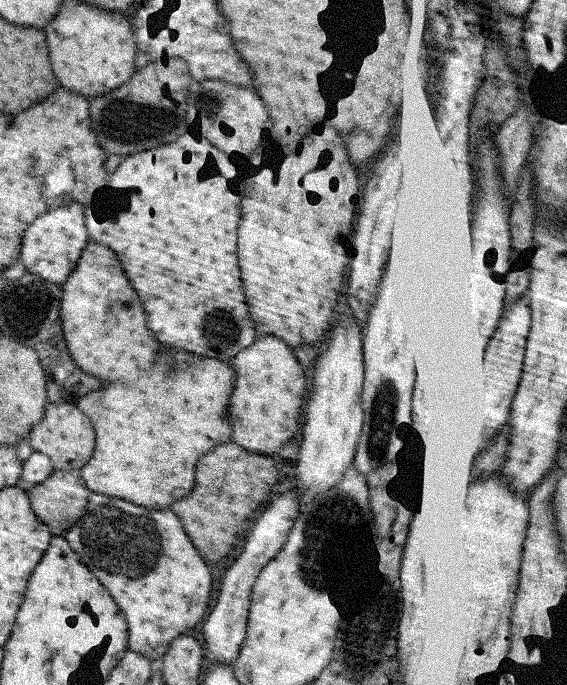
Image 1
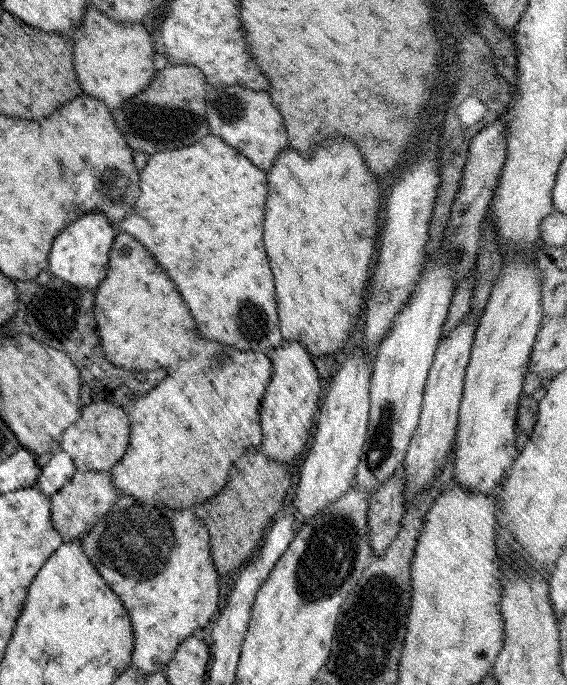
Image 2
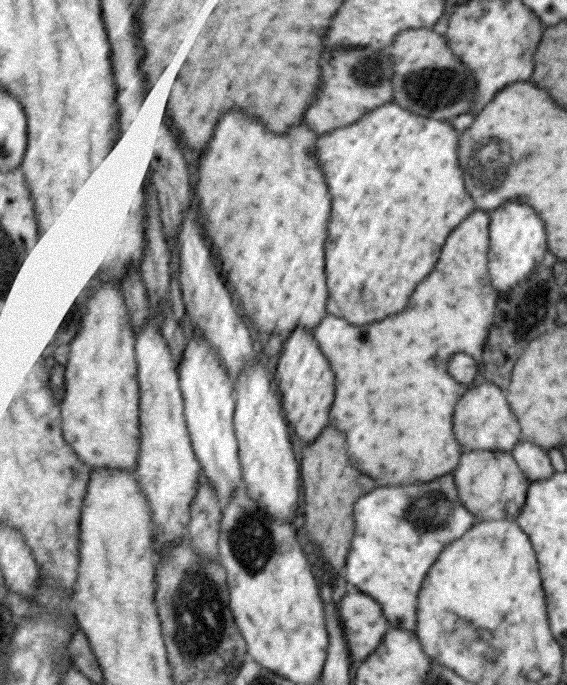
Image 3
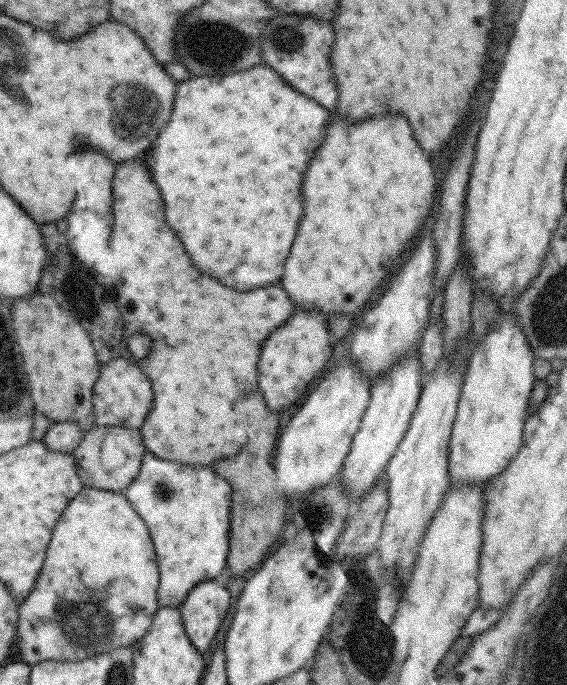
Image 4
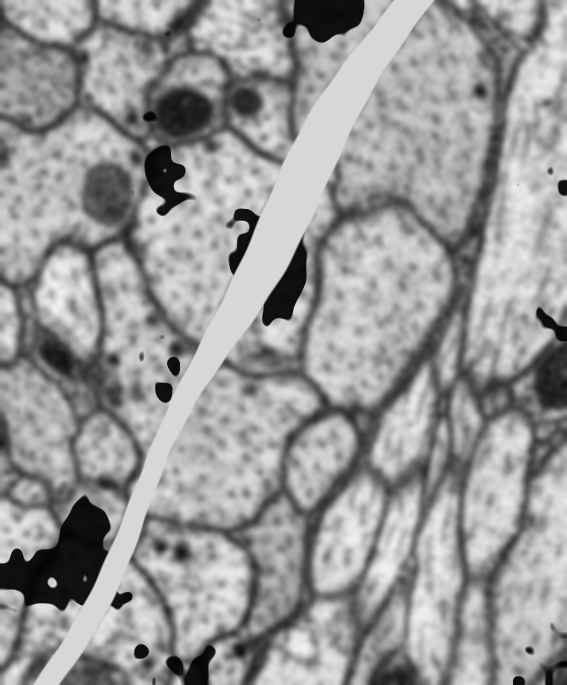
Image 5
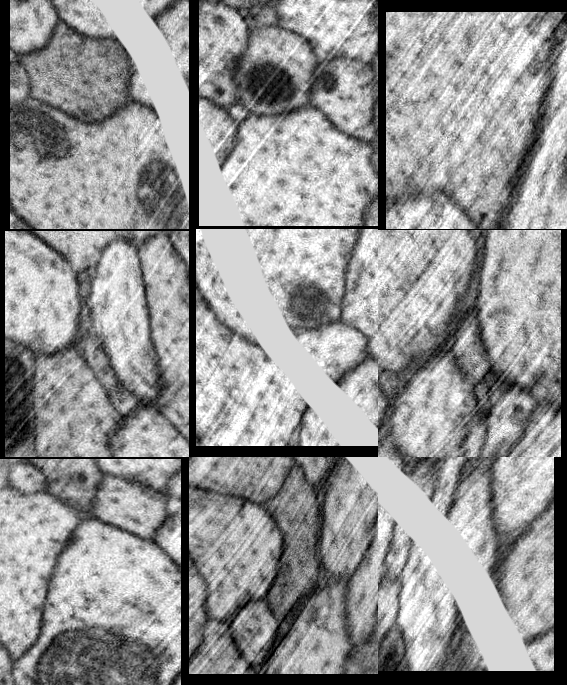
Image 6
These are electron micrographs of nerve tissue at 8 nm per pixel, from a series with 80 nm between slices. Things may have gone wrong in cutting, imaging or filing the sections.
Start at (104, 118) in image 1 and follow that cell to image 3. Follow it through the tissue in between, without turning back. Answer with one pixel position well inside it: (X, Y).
(426, 79)

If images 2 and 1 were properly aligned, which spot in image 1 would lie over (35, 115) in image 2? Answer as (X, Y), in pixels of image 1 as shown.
(14, 114)

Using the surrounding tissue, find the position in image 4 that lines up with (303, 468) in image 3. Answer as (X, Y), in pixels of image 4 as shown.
(276, 427)

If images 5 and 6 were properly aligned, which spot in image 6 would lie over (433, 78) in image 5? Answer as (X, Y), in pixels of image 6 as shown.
(478, 40)

